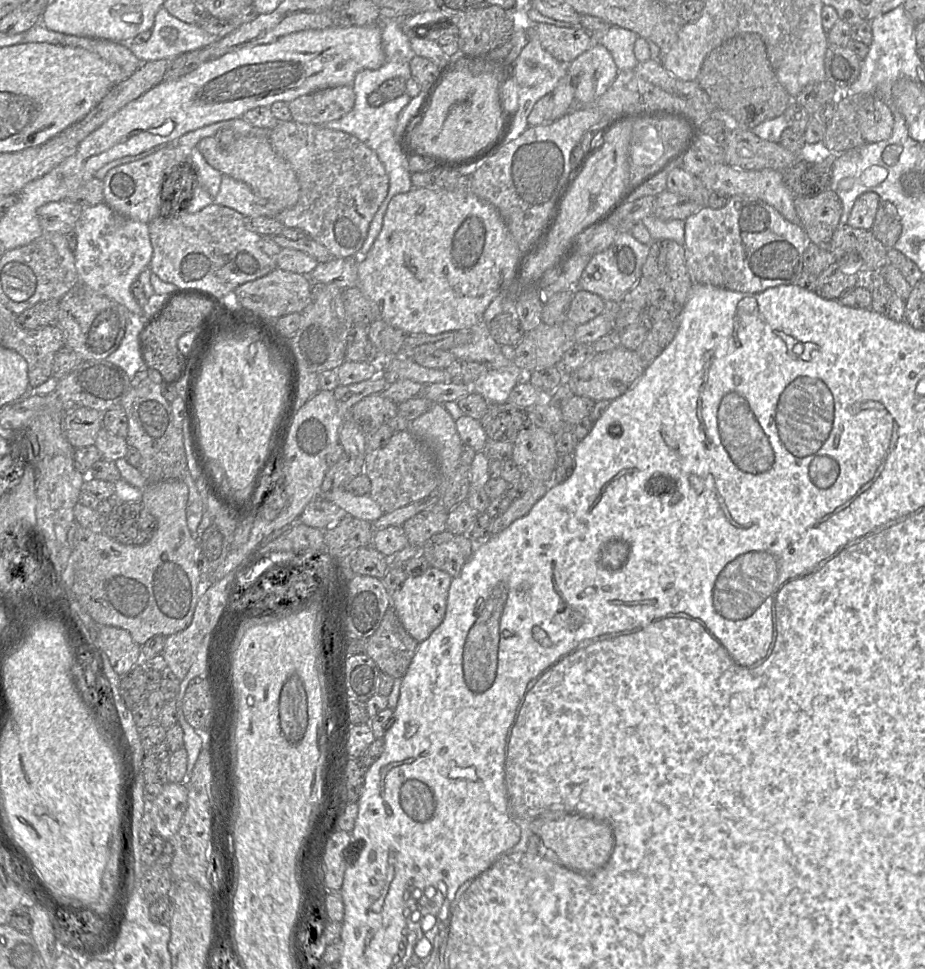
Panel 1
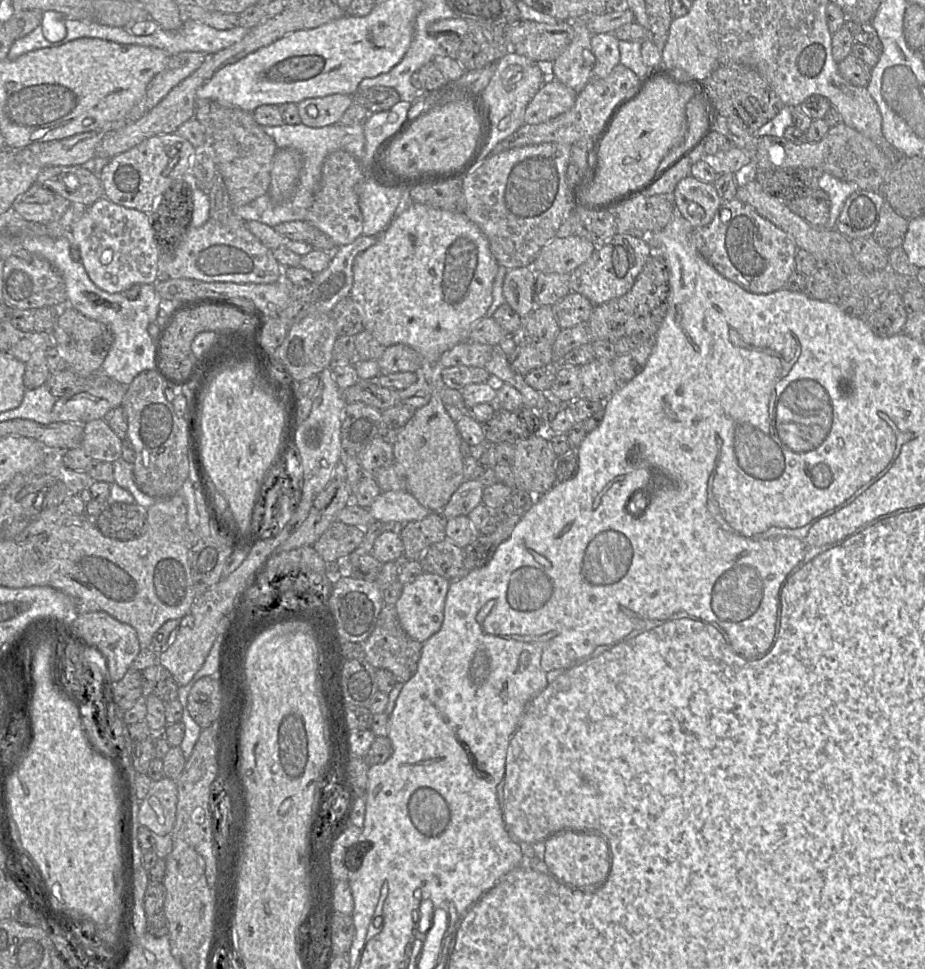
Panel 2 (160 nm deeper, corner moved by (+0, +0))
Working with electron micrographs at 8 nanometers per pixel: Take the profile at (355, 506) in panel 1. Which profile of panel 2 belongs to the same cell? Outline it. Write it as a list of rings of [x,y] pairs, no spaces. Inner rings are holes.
[[[407,490],[381,492],[367,509],[377,522],[388,527],[422,520],[432,512],[420,505]]]

